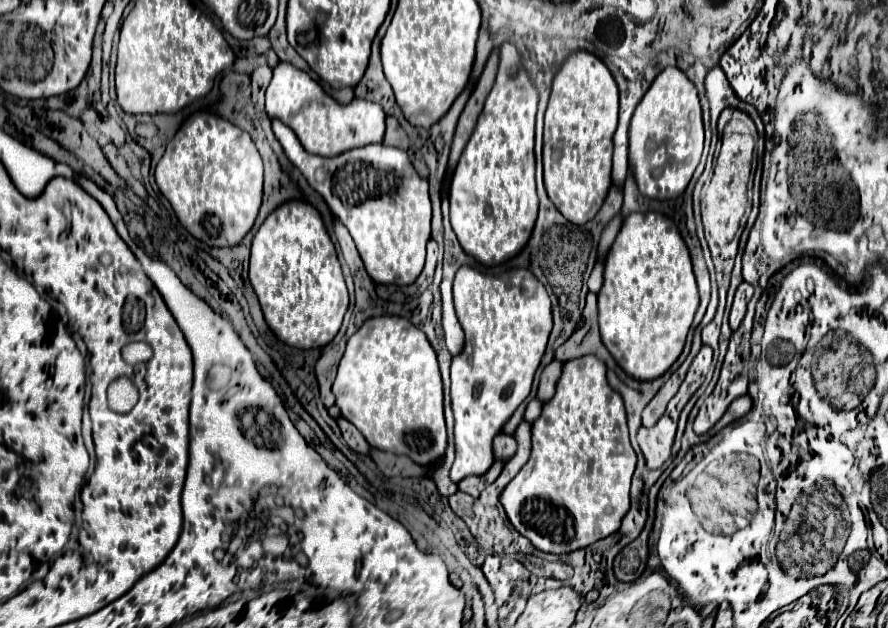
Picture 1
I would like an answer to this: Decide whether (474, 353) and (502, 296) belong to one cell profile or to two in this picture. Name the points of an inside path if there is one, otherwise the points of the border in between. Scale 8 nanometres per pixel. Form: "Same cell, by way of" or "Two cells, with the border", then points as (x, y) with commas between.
Same cell, by way of (491, 347), (499, 327), (508, 320), (507, 301)

